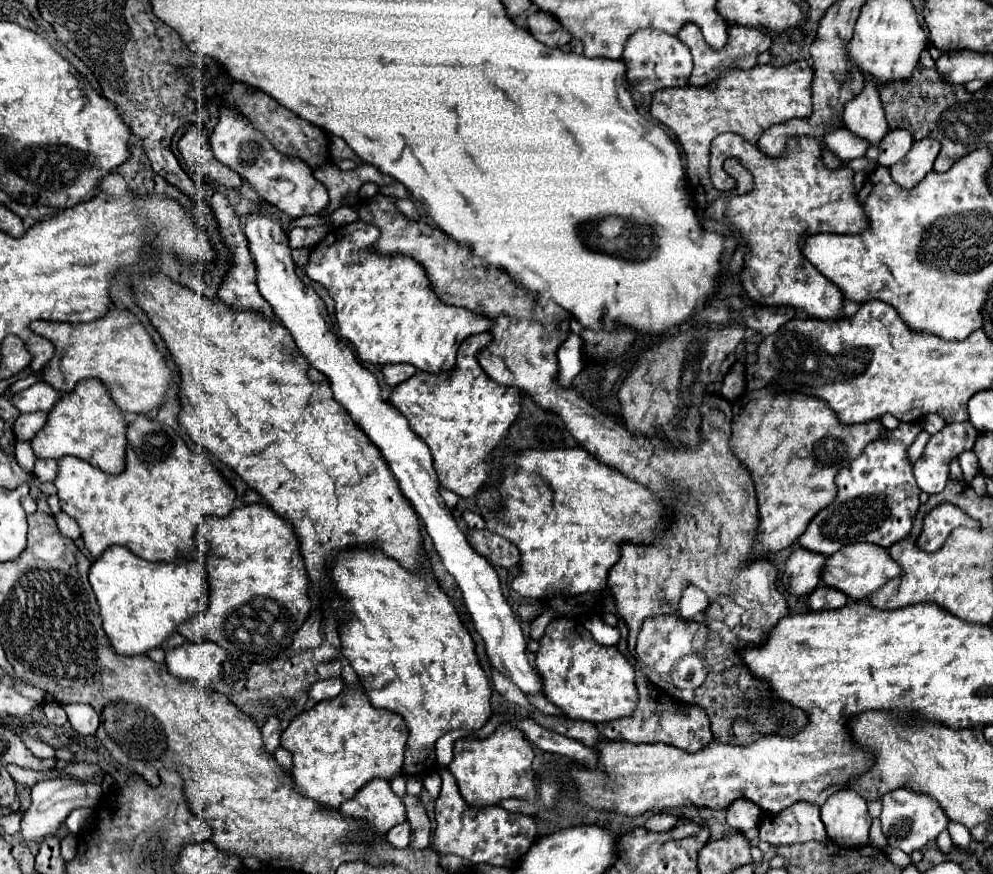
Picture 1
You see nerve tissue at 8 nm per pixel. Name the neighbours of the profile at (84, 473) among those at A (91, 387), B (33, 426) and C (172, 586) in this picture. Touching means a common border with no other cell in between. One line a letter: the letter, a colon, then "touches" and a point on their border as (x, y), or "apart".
A: touches (98, 467)
B: apart
C: touches (144, 558)

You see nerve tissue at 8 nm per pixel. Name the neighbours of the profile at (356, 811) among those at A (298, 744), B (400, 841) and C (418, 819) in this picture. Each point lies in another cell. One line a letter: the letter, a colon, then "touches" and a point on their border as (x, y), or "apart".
A: touches (363, 787)
B: touches (394, 825)
C: touches (405, 808)

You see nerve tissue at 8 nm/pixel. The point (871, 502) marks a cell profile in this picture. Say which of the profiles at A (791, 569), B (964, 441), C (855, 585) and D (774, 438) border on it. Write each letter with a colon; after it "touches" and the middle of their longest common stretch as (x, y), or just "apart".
A: touches (812, 550)
B: touches (915, 479)
C: touches (860, 542)
D: touches (837, 484)

